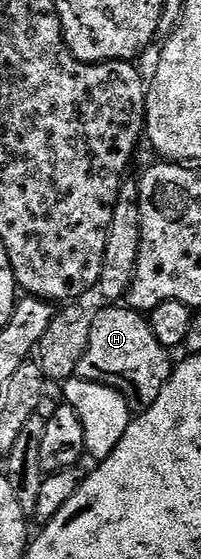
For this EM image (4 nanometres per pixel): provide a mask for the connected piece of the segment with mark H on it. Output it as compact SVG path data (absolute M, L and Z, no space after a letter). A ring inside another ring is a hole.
M106 305L103 311L93 312L92 337L84 357L80 357L77 376L110 386L145 409L157 401L160 389L170 380L170 355L167 347L156 339L156 333L152 333L150 320L143 312L130 305Z

